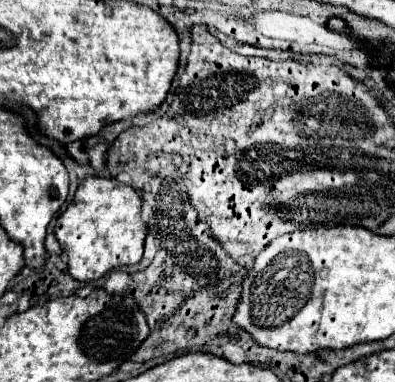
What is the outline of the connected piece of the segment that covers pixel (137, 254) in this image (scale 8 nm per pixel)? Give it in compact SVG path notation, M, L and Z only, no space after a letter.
M88 177L76 191L74 201L56 219L54 233L68 255L68 271L78 281L100 279L112 269L138 263L144 251L146 223L140 217L140 195L126 183L106 177Z

